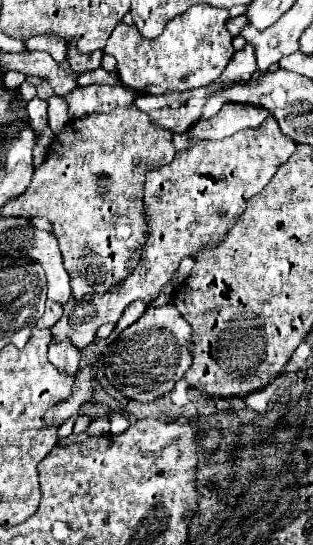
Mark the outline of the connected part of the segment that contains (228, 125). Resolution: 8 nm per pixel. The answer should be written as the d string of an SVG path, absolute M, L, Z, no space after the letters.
M227 103L215 117L207 121L203 119L197 121L197 125L189 129L189 133L173 135L173 145L175 149L183 151L183 149L189 149L197 139L225 139L237 133L239 129L261 125L267 119L267 115L269 115L269 109L261 109L259 105Z

